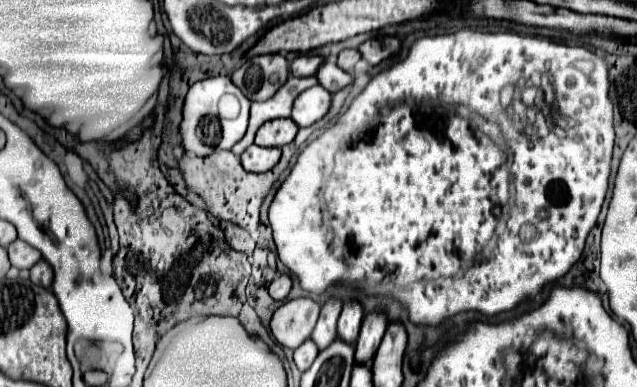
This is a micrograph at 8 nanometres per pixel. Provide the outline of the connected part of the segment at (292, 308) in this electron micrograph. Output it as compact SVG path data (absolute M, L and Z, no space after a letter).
M309 297L285 301L271 319L273 337L289 349L297 349L305 343L319 319L319 305Z

